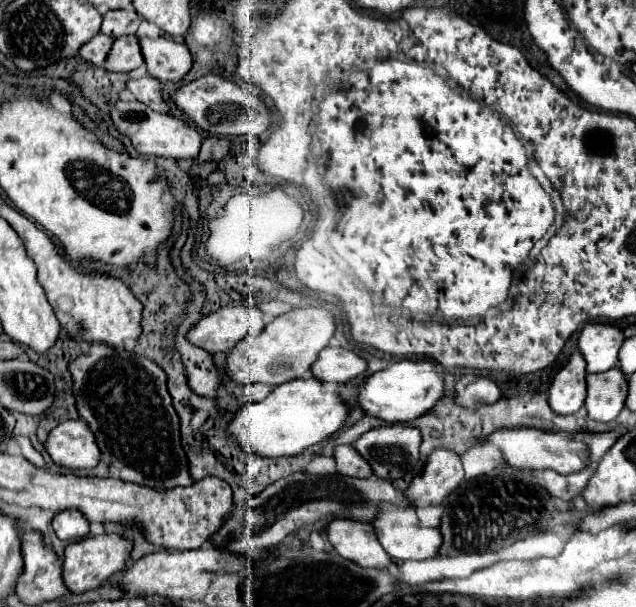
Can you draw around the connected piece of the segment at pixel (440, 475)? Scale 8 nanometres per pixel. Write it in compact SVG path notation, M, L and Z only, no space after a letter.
M434 450L426 466L412 478L406 498L414 508L438 506L464 478L460 456L452 450Z

